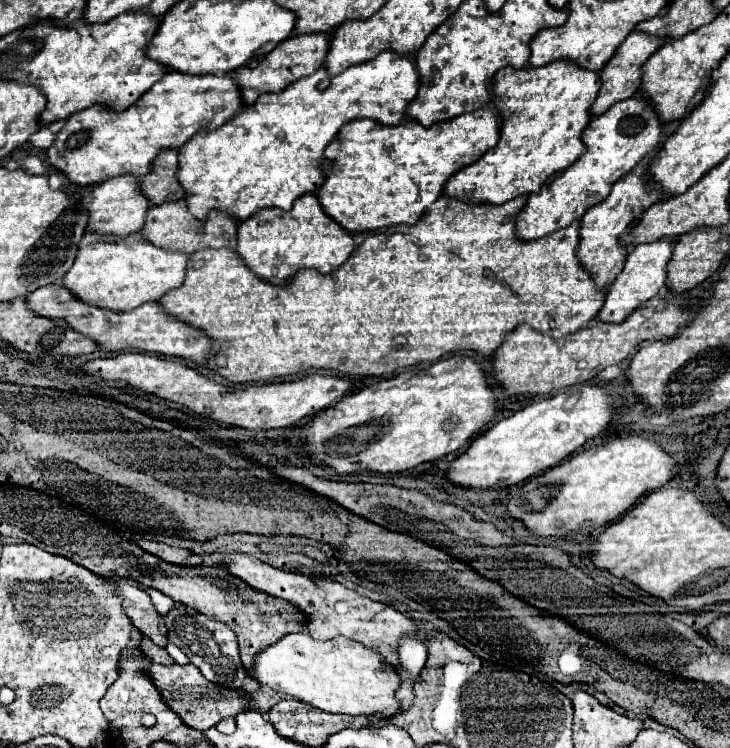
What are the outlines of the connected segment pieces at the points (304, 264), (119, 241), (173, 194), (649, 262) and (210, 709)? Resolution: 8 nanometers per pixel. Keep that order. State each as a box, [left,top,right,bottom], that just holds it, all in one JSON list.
[[234,193,354,285],[62,233,188,313],[140,149,182,205],[596,239,672,323],[148,663,250,731]]

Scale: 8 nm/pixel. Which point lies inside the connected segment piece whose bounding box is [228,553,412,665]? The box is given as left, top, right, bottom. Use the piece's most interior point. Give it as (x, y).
(331, 609)

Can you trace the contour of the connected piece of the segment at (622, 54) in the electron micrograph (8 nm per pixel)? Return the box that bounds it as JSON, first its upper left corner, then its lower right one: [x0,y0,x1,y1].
[590,33,664,115]

